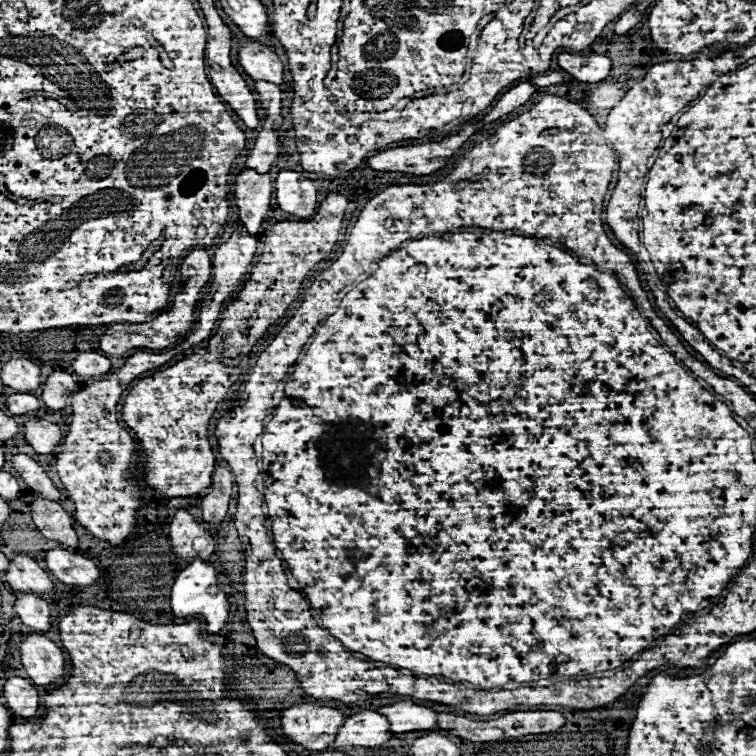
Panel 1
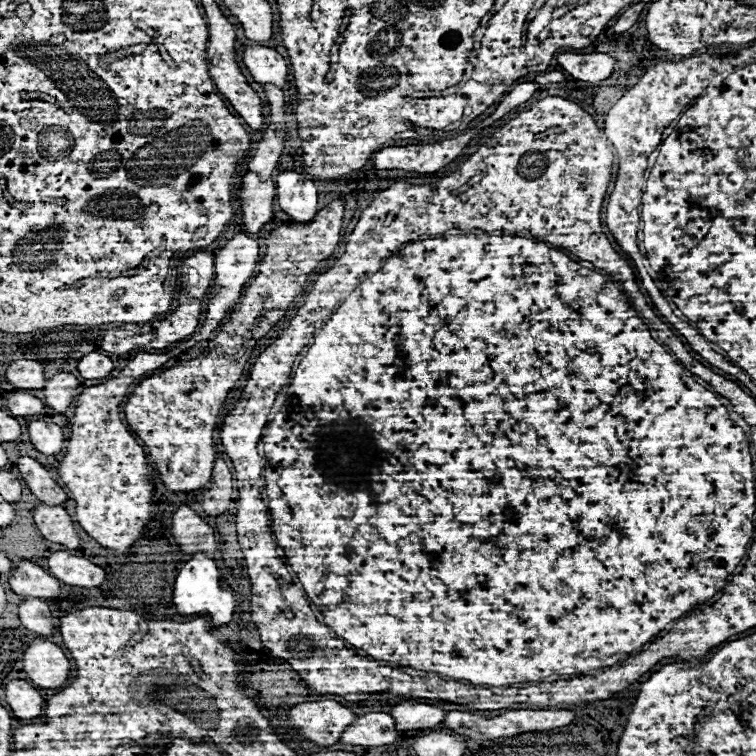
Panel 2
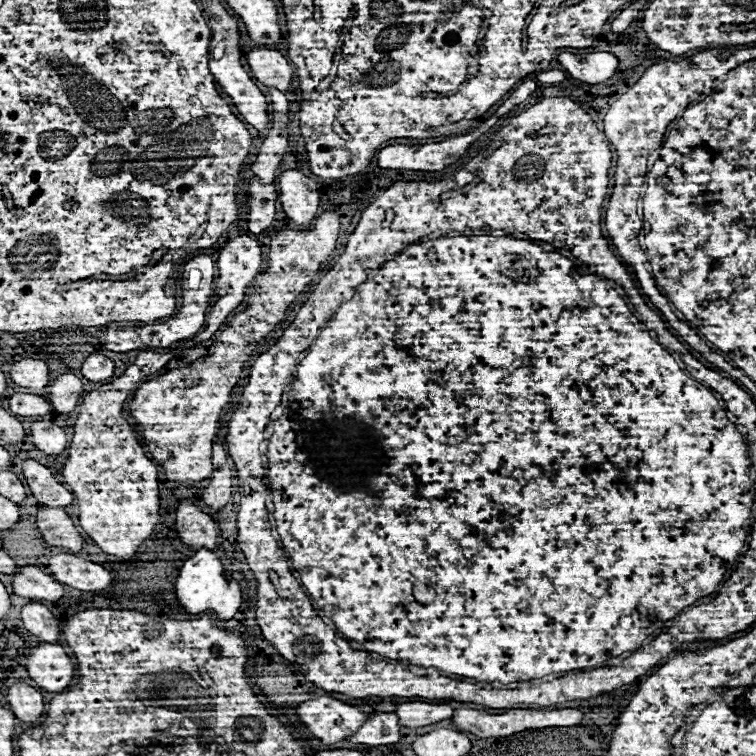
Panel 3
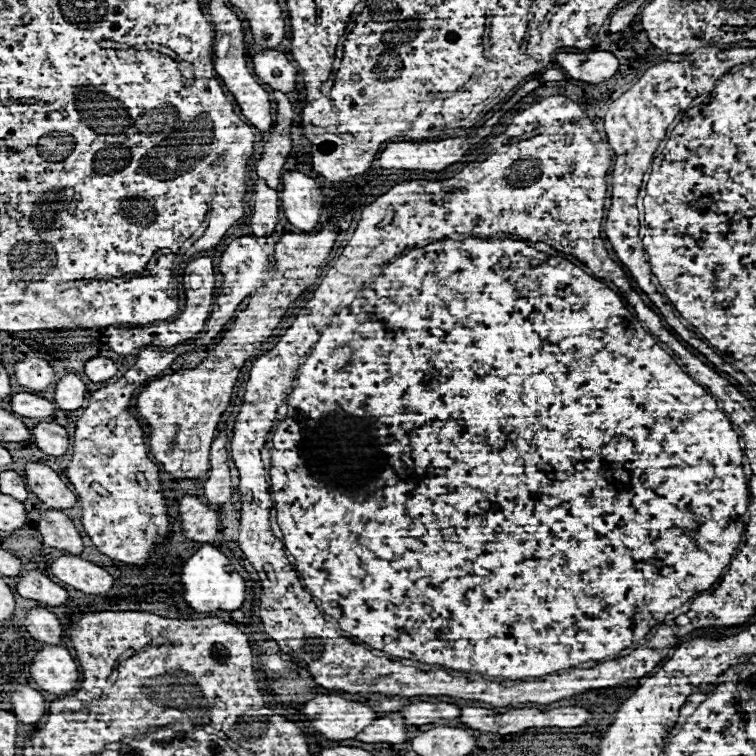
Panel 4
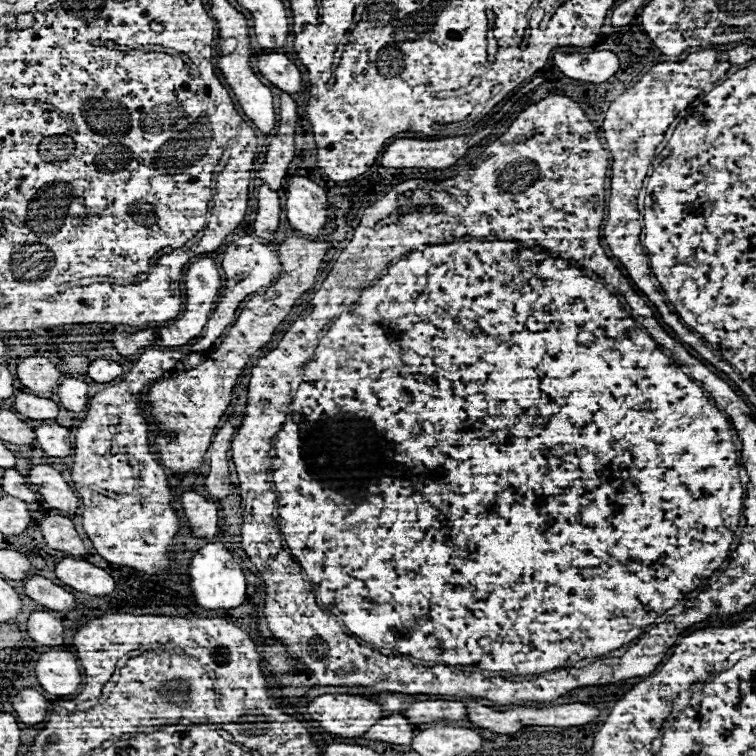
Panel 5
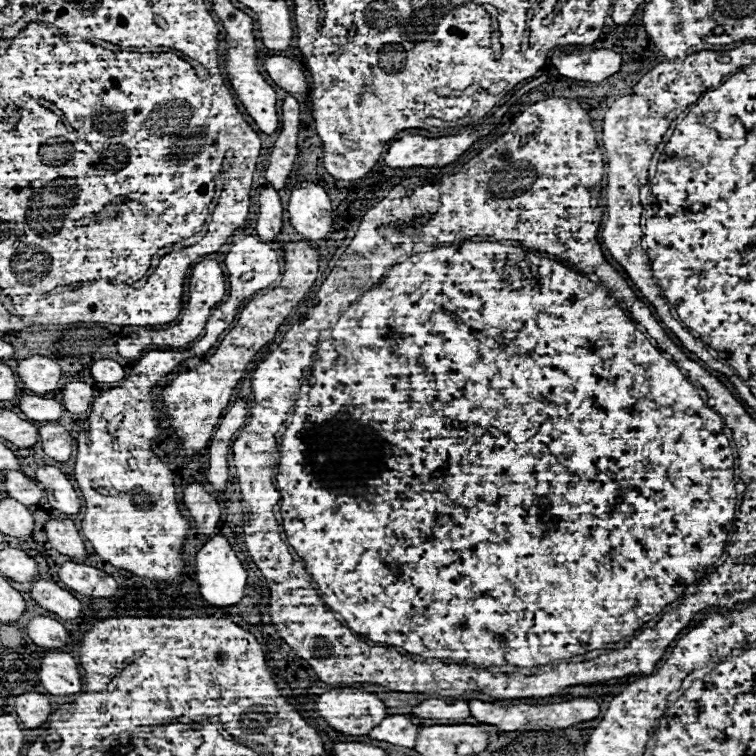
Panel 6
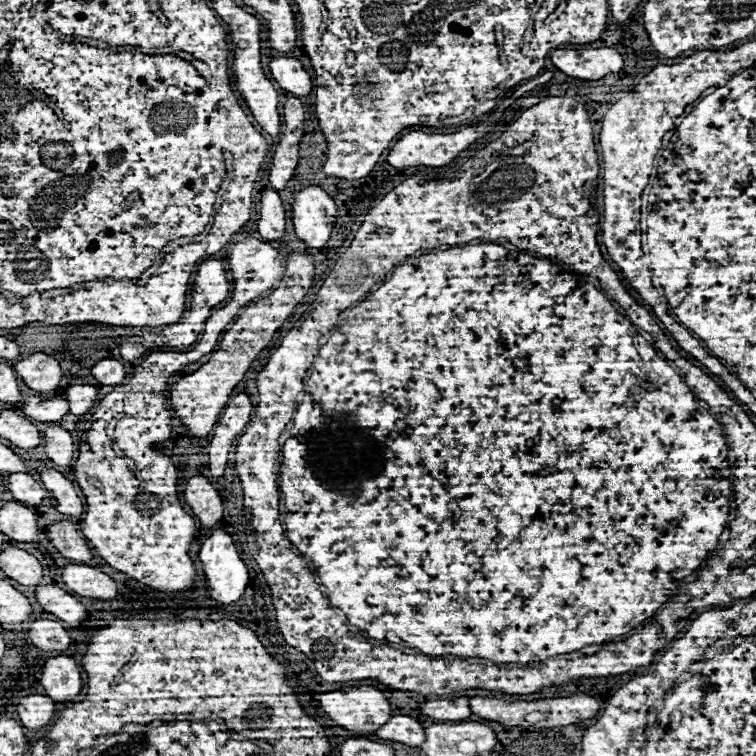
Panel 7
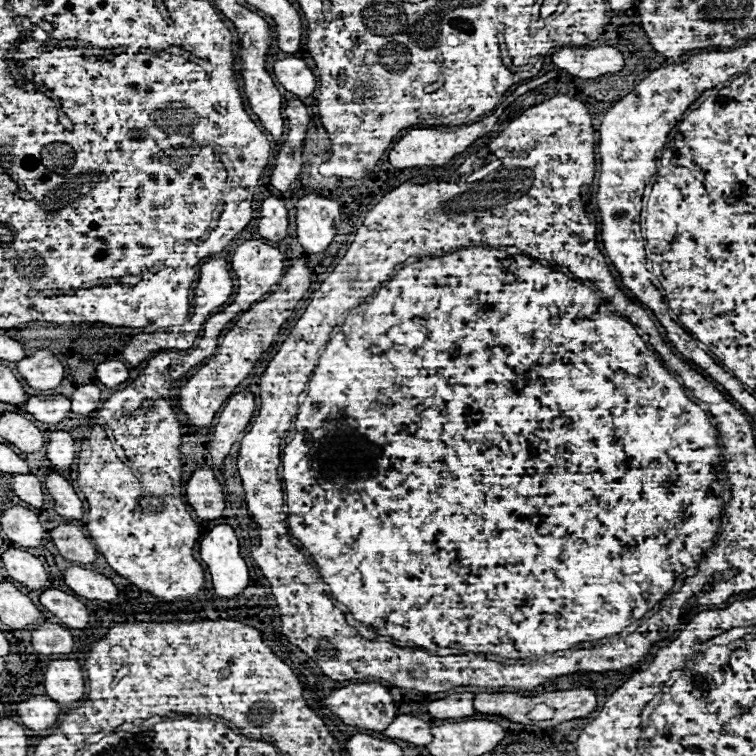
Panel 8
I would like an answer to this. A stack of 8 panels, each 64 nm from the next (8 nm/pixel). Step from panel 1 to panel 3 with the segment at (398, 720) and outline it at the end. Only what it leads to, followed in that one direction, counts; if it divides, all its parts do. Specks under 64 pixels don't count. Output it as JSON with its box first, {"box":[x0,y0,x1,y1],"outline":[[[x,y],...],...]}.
{"box":[396,702,452,728],"outline":[[[406,702],[396,708],[396,716],[400,726],[406,728],[422,728],[430,724],[438,724],[452,716],[452,708],[448,704],[428,704],[428,702]]]}

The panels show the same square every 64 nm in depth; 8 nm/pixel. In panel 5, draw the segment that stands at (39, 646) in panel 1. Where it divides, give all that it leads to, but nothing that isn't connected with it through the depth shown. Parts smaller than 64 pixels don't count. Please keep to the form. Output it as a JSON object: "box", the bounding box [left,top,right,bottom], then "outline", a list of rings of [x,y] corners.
{"box":[34,650,82,696],"outline":[[[46,650],[34,668],[38,684],[54,696],[76,694],[82,682],[76,658],[68,650]]]}

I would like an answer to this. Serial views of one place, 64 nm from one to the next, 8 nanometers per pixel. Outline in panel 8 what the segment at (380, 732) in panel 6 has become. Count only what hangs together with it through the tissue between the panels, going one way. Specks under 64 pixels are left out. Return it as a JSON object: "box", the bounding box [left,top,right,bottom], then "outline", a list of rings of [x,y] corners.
{"box":[382,714,432,746],"outline":[[[408,714],[396,716],[396,720],[386,730],[382,730],[382,734],[388,738],[410,742],[414,746],[426,746],[432,740],[430,724]]]}

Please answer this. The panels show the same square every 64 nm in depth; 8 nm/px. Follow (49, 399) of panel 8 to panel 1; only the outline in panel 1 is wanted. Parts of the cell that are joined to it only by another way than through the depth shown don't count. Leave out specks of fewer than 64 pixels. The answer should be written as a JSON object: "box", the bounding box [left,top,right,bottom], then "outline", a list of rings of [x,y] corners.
{"box":[6,392,40,416],"outline":[[[16,392],[16,394],[8,396],[6,408],[8,408],[8,412],[12,416],[20,416],[20,414],[28,414],[28,412],[38,410],[40,408],[40,400],[38,400],[38,396],[28,394],[28,392]]]}

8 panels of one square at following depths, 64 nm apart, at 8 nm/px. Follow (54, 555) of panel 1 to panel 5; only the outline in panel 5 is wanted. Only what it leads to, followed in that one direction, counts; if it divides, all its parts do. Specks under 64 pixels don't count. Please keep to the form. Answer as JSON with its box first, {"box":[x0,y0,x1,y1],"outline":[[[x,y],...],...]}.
{"box":[54,556,116,596],"outline":[[[72,556],[62,558],[56,564],[54,572],[64,584],[72,586],[78,592],[90,594],[90,596],[112,594],[114,586],[116,586],[114,578],[106,570],[102,570],[102,568],[98,568],[86,560],[72,558]]]}

